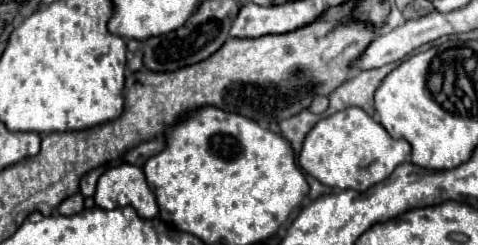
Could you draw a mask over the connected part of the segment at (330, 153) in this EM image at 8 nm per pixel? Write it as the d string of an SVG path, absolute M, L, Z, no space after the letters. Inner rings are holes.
M348 107L320 119L306 135L298 155L300 167L316 177L322 185L334 189L366 191L374 183L390 177L392 171L408 161L410 145L404 139L392 139L388 131L358 107Z

